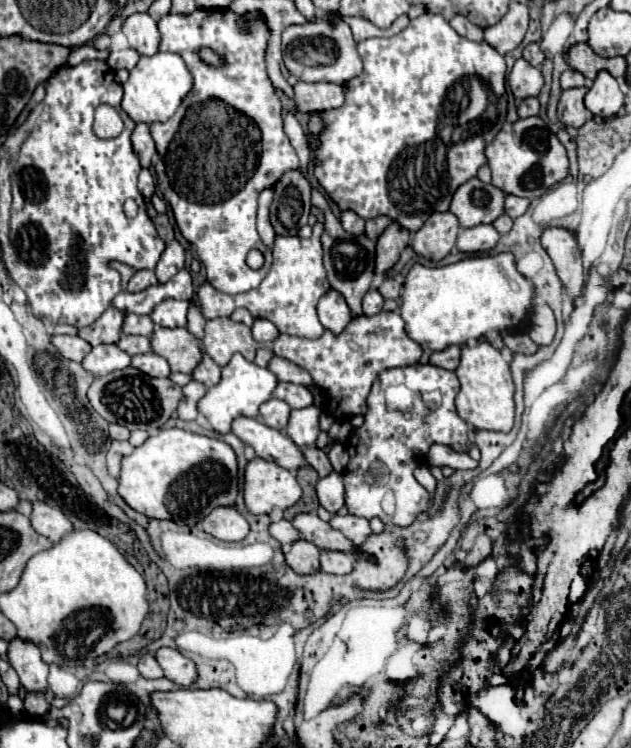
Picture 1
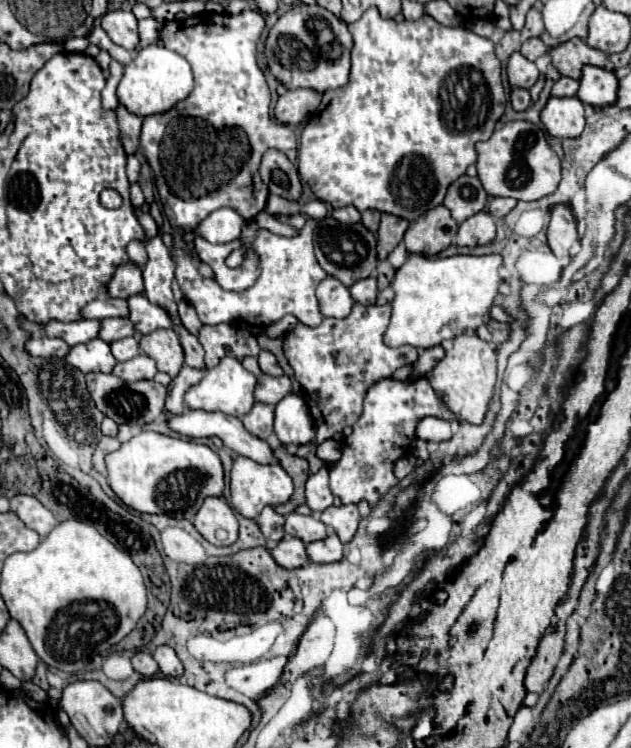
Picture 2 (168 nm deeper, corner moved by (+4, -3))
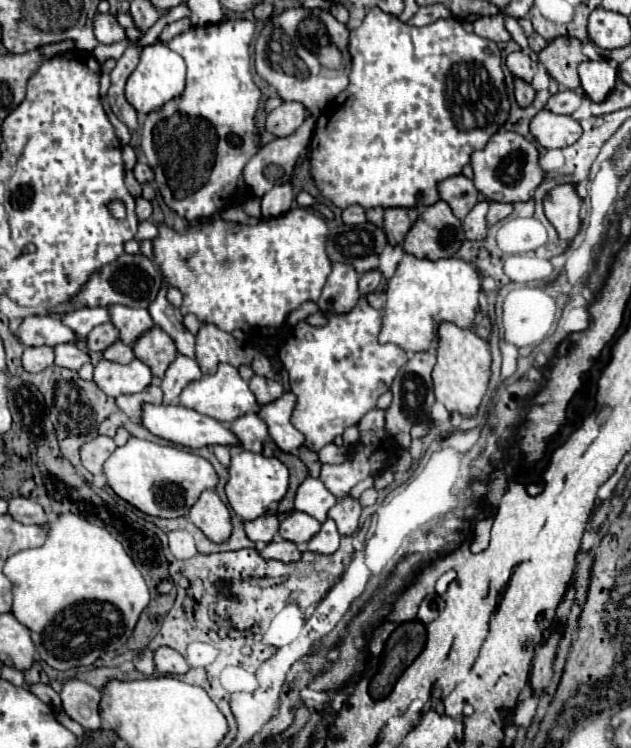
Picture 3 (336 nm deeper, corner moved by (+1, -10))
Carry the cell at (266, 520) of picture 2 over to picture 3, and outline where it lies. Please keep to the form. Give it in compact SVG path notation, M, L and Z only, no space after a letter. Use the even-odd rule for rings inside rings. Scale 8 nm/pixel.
M268 510L264 516L252 520L252 522L244 522L244 532L248 534L248 538L252 542L262 542L268 544L276 538L278 534L278 518L276 518L276 510Z

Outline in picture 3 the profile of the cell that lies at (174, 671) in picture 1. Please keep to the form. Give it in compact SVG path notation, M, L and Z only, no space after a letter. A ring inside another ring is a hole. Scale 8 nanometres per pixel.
M160 646L154 652L154 666L160 674L186 674L190 668L184 656L168 646Z

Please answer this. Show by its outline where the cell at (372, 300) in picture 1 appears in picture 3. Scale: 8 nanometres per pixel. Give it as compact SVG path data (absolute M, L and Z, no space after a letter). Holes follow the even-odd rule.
M368 270L368 274L362 274L362 276L360 276L360 292L362 292L362 294L374 292L376 286L380 284L380 280L382 280L380 270Z

